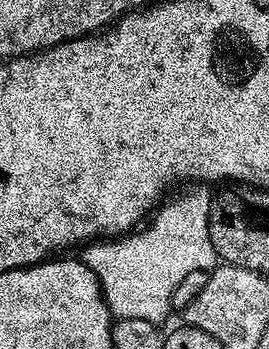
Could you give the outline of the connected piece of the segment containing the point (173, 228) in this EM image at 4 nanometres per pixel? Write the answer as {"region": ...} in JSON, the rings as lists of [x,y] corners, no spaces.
{"region":[[[203,185],[188,186],[176,199],[168,198],[146,220],[145,225],[122,237],[107,237],[102,241],[92,241],[82,248],[81,258],[89,265],[89,269],[93,269],[99,287],[103,290],[103,300],[107,302],[107,308],[115,319],[136,319],[163,325],[167,314],[172,314],[173,311],[171,305],[173,289],[177,289],[177,285],[181,285],[181,281],[185,281],[189,273],[194,271],[210,273],[215,270],[220,258],[217,249],[213,249],[213,241],[209,237],[209,209],[213,195],[207,191],[210,190]]]}

